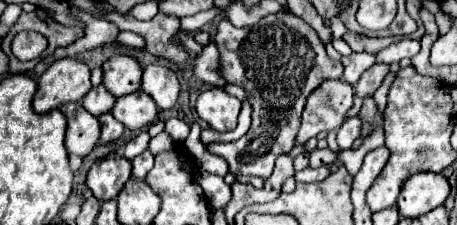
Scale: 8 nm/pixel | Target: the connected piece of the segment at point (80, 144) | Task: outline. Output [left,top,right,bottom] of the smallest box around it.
[60,102,100,156]

